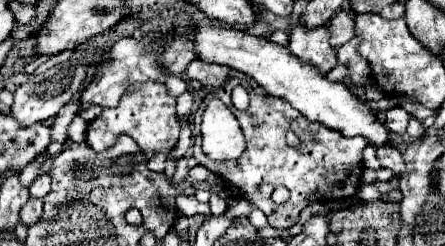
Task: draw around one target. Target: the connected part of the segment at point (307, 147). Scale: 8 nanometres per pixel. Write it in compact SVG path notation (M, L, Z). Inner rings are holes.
M232 78L206 96L206 100L220 98L234 114L238 114L238 122L246 136L246 150L236 160L214 162L198 144L194 144L192 156L198 160L198 164L222 176L228 182L232 196L246 196L256 208L260 208L268 216L272 228L292 228L298 222L298 214L306 208L310 194L320 194L328 200L342 200L356 194L364 168L360 166L362 150L368 144L364 138L344 138L336 130L330 130L318 122L310 122L286 100L268 94L260 96L248 84L246 88L250 92L250 106L246 112L238 112L230 102ZM250 116L256 118L256 124L250 122ZM286 130L292 130L302 140L302 150L294 150L284 142ZM278 186L286 186L290 190L290 200L284 204L274 204L270 200L270 194Z

